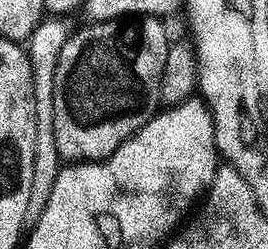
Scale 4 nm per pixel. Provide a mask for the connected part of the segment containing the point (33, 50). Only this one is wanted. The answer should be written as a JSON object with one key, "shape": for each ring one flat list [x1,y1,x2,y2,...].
{"shape":[[46,17,36,25,25,44,26,55,30,59,32,69,32,85,34,86,34,116,36,117,36,153,32,161,32,193,28,193,28,209,24,209,24,221,27,228,34,228,40,221,40,215,48,205,48,195,52,193,52,185,56,181,64,160,56,149,54,136,54,82,56,81,56,65,60,61,60,49,70,40,72,27,62,17]]}

